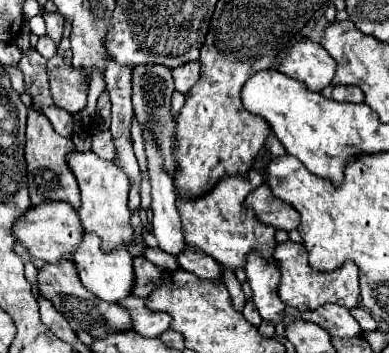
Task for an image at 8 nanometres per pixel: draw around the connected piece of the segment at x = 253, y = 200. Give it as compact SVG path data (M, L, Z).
M267 183L257 187L249 195L245 199L245 205L253 207L259 221L273 225L275 229L293 231L299 227L299 213L295 213L295 209L291 209L291 205L287 205L285 201L271 197L271 187Z

